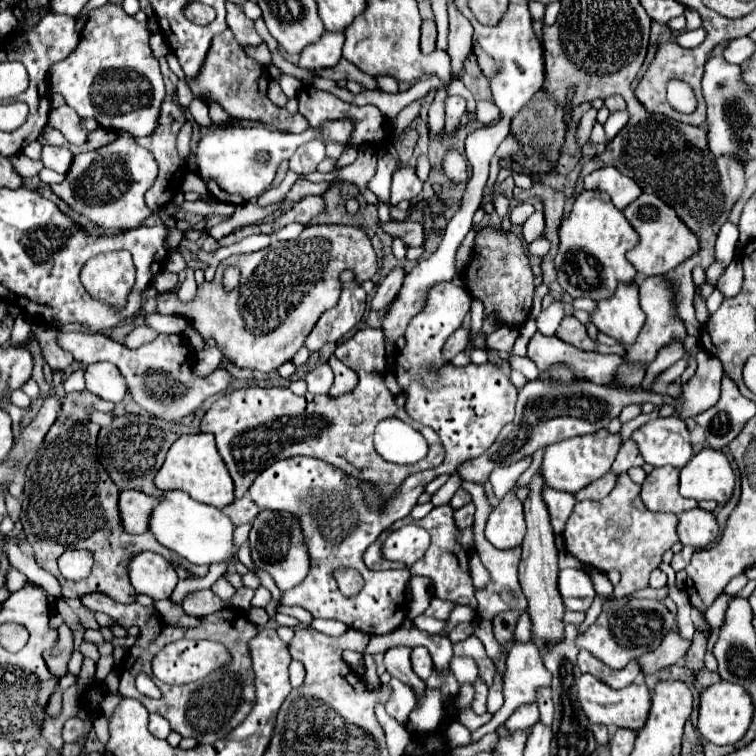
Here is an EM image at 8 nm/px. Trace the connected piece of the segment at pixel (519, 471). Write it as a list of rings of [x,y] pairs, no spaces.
[[[531,455],[523,457],[521,461],[513,463],[509,467],[499,467],[491,473],[489,481],[493,485],[493,491],[495,491],[497,499],[501,499],[507,491],[511,491],[515,487],[515,481],[529,469],[529,465],[531,465]]]

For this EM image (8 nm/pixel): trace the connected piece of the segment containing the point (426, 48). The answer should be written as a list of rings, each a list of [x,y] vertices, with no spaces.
[[[423,21],[423,25],[421,25],[421,51],[425,55],[435,49],[435,37],[437,37],[435,23],[433,21]]]

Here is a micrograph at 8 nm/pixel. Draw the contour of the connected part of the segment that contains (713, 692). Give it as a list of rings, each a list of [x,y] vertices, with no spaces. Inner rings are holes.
[[[719,681],[701,693],[697,729],[707,741],[711,741],[715,745],[735,745],[747,733],[747,729],[751,725],[751,717],[753,717],[751,697],[737,683]]]

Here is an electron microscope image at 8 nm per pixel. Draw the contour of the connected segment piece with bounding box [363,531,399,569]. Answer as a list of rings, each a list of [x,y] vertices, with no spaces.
[[[384,531],[365,551],[365,555],[363,555],[363,561],[365,561],[365,565],[369,567],[369,569],[393,569],[393,567],[399,567],[397,563],[393,563],[393,561],[387,561],[383,555],[381,555],[381,545],[383,545],[383,541],[387,538],[390,531]]]

